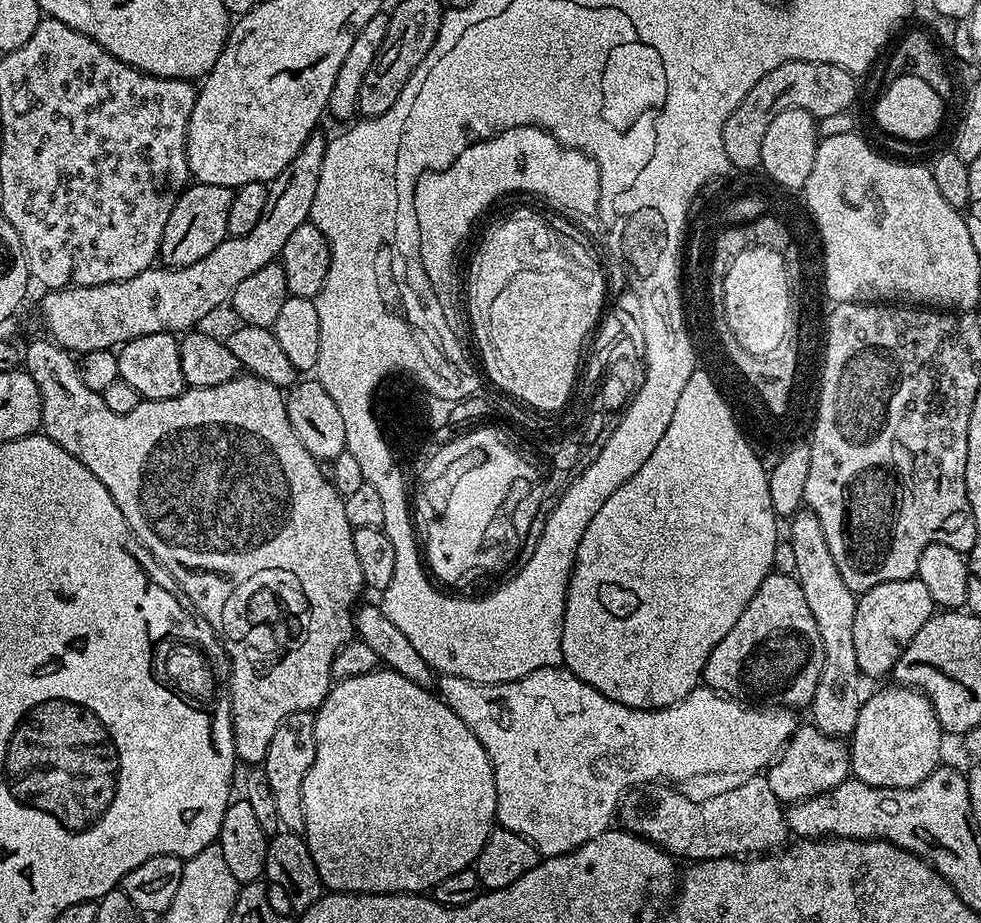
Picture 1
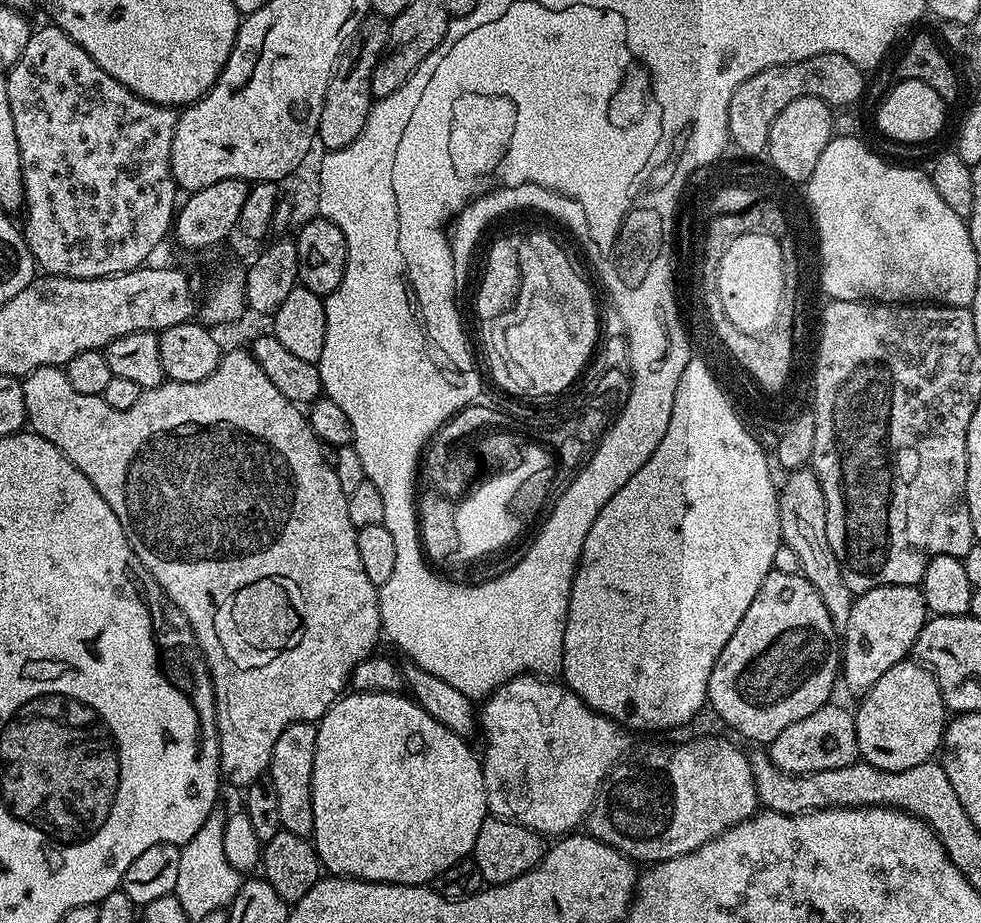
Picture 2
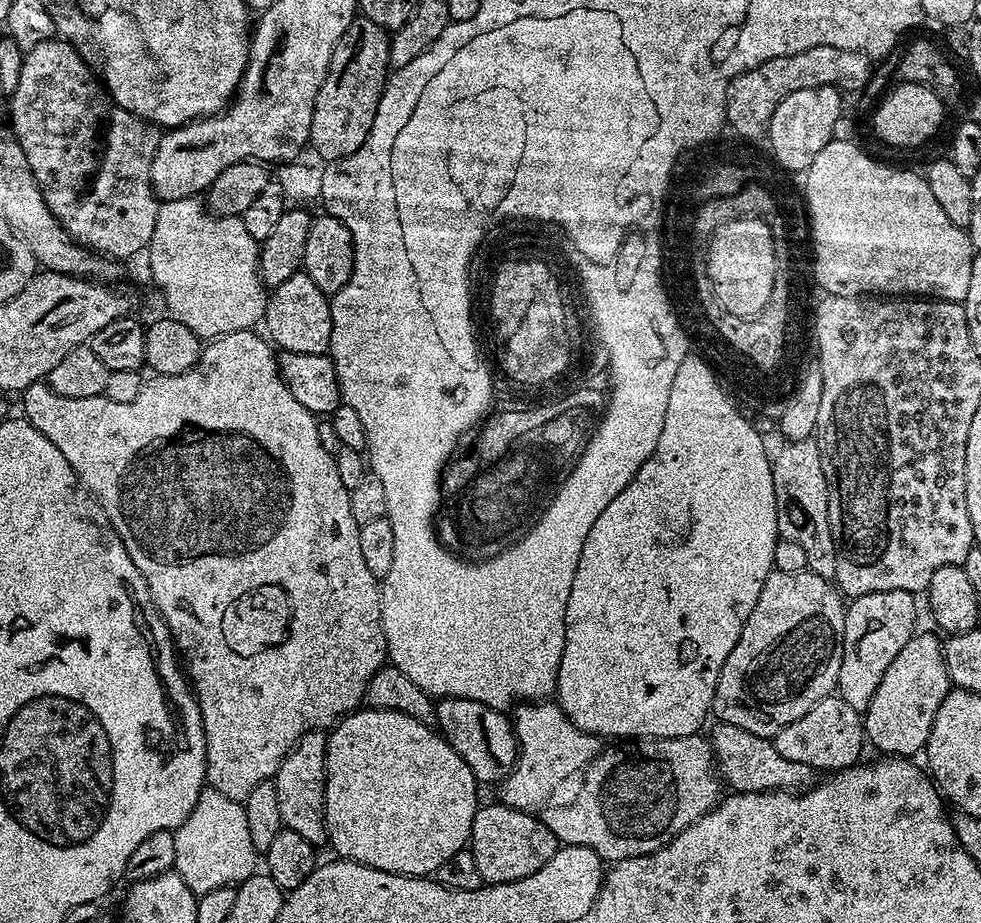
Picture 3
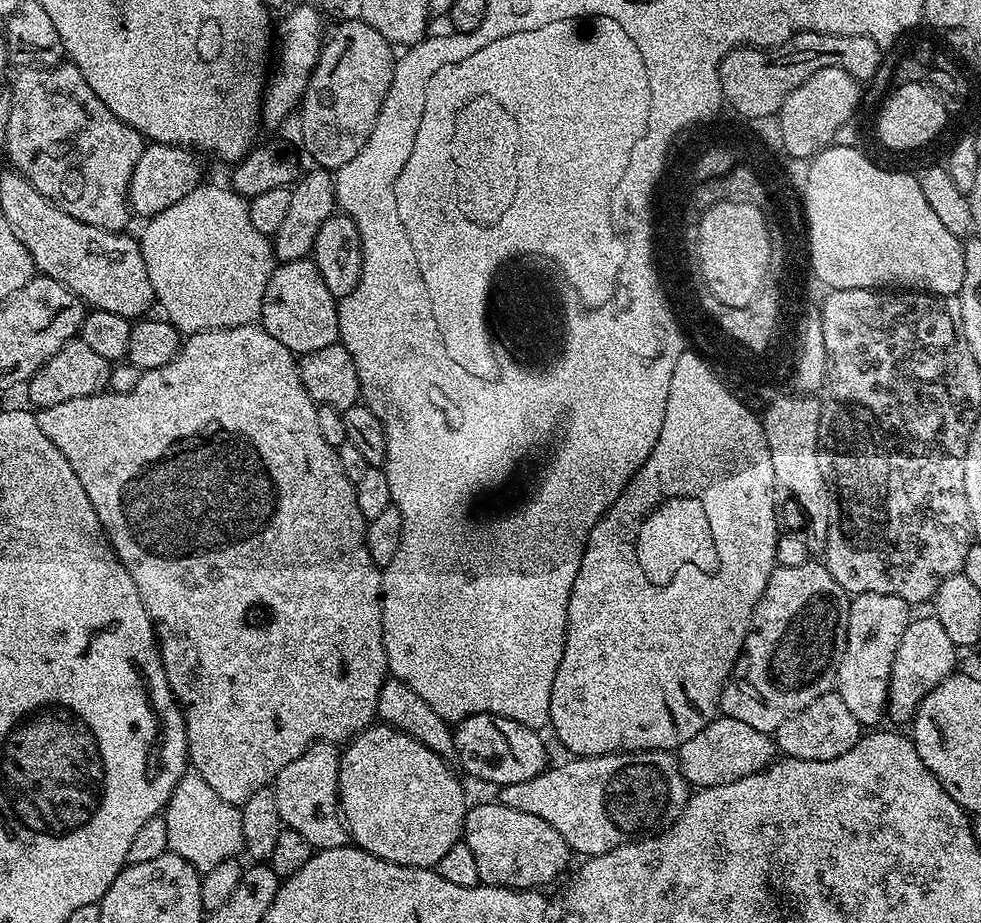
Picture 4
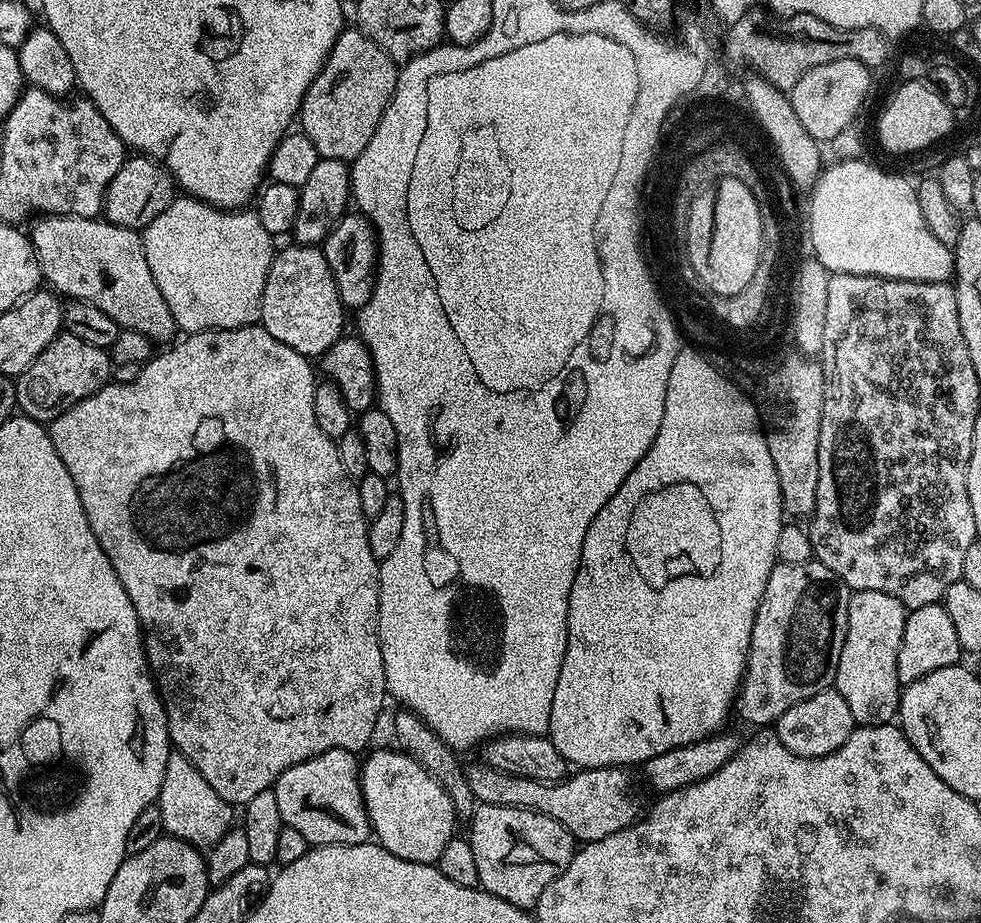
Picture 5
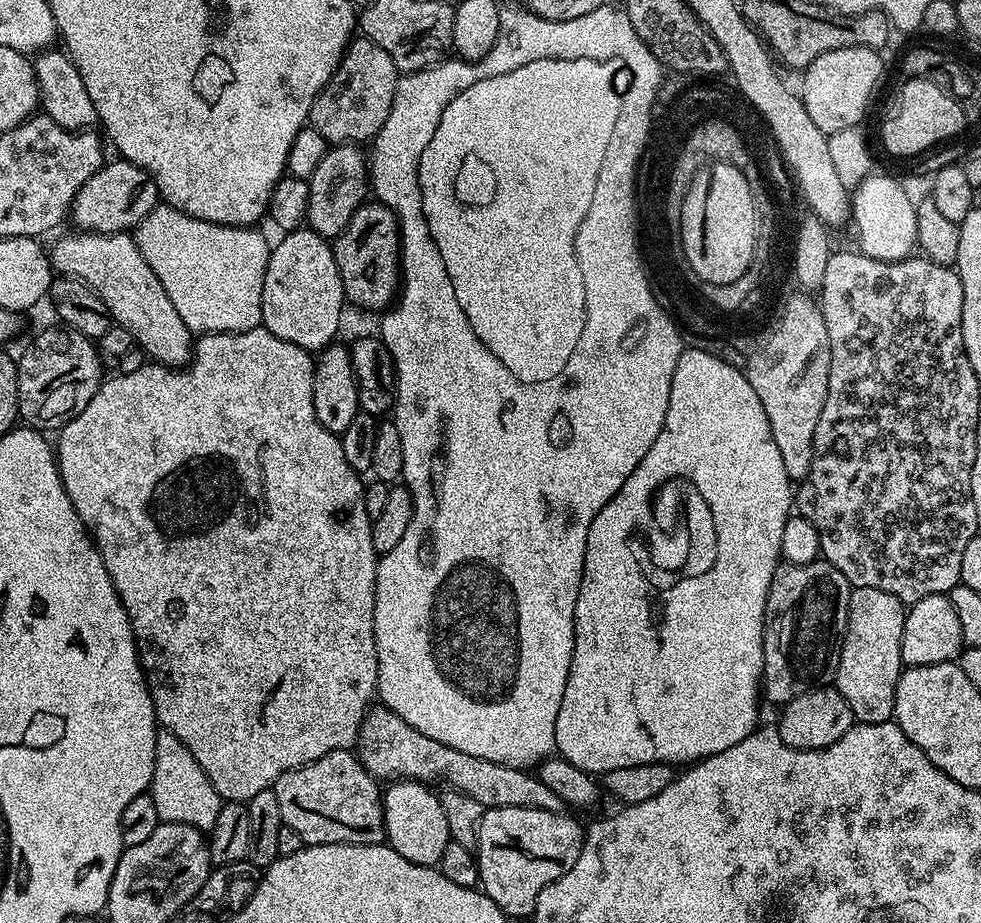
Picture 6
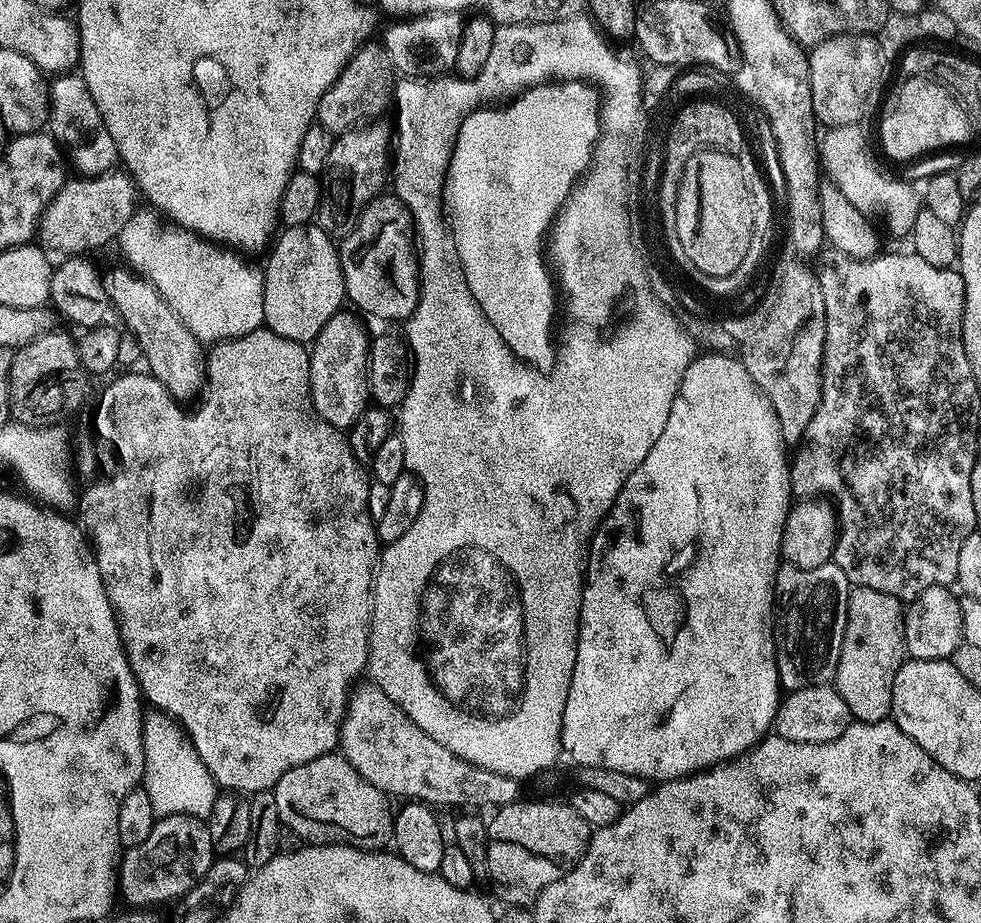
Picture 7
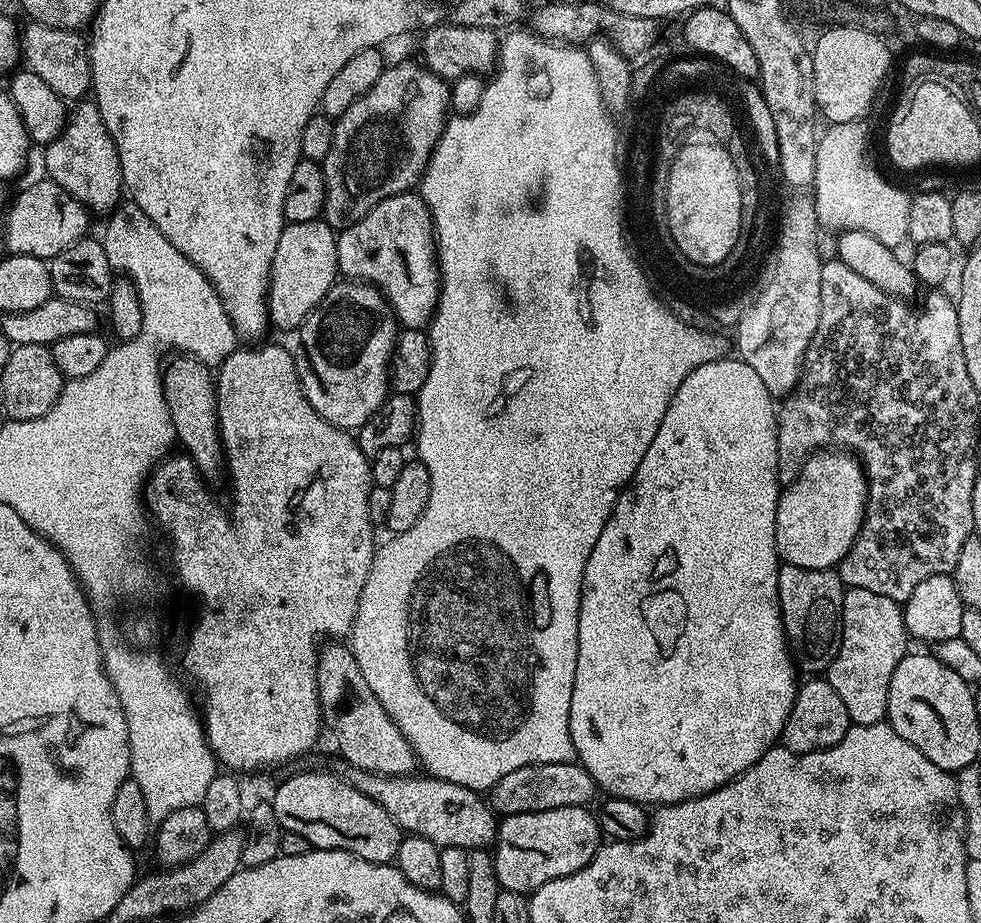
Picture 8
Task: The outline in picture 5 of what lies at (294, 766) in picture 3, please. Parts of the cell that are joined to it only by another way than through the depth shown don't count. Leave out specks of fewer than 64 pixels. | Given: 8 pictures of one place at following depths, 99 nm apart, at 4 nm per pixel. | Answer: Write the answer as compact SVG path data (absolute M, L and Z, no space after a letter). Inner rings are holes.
M341 748L326 750L306 762L298 762L298 766L290 766L274 785L278 814L282 814L285 825L298 830L312 846L369 843L374 833L360 789L361 767L357 753Z

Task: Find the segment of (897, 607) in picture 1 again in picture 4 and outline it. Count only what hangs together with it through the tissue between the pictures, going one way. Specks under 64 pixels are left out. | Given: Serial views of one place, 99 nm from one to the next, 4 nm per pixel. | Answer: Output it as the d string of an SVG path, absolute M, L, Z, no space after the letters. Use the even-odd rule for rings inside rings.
M861 592L851 597L848 605L846 646L838 662L834 690L862 726L876 726L880 719L885 719L890 670L898 654L898 642L902 642L902 634L906 634L910 619L908 612L910 605L894 594Z

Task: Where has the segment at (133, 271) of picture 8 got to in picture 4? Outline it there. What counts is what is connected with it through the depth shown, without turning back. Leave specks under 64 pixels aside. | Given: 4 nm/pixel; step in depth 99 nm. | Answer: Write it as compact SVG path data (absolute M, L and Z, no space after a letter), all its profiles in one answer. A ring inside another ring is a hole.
M202 182L197 188L190 190L190 194L186 194L186 198L181 198L179 202L174 202L174 206L166 206L166 210L162 210L162 214L151 217L145 224L148 225L145 226L144 233L139 233L138 239L142 262L146 262L146 274L150 274L150 286L156 295L155 303L159 307L160 304L164 307L163 315L181 334L209 332L212 328L233 328L234 326L242 326L243 324L259 321L262 298L270 275L270 263L268 264L268 260L270 261L270 244L266 237L258 234L258 230L254 230L254 226L250 222L248 200L245 197L233 192L231 187L224 186L224 188L219 188L216 184Z

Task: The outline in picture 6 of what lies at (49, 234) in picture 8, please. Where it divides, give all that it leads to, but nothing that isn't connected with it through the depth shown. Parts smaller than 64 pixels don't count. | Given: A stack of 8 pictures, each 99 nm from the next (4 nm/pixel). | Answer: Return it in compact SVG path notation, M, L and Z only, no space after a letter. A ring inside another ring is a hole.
M123 158L105 163L78 190L70 209L70 220L81 232L128 232L134 230L154 210L160 200L160 191L143 168Z

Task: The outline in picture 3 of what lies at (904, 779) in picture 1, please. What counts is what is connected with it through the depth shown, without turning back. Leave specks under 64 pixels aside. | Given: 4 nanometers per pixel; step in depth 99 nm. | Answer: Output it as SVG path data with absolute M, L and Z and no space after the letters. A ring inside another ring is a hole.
M917 631L910 642L902 646L902 651L886 669L882 682L878 682L870 706L862 714L867 743L871 747L873 744L880 751L877 753L885 757L912 758L915 752L923 753L927 749L934 714L938 714L938 706L942 706L942 698L946 698L950 690L944 645L941 637L932 632Z

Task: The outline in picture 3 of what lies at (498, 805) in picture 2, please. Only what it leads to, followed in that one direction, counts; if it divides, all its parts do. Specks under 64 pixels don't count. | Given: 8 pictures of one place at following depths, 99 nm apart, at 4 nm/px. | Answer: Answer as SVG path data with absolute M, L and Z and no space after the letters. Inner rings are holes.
M524 702L515 709L516 764L512 771L499 781L499 803L519 812L535 813L560 790L560 784L573 779L584 771L597 754L602 751L601 737L578 730L570 718L555 702Z

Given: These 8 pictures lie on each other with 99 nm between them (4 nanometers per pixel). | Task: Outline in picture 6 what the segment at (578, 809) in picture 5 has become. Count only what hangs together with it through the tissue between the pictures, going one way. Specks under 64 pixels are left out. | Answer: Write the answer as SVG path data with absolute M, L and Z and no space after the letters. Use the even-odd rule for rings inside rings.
M383 706L373 707L364 717L354 751L360 758L361 766L380 782L419 780L422 784L432 786L435 780L445 780L448 783L445 785L457 792L470 794L470 798L474 798L474 802L486 810L518 806L558 812L562 808L558 794L546 790L539 775L523 768L486 762L482 758L474 758L474 754L462 754L462 750L442 746L442 742L426 738L426 734L414 730L410 722L402 722L398 714Z

